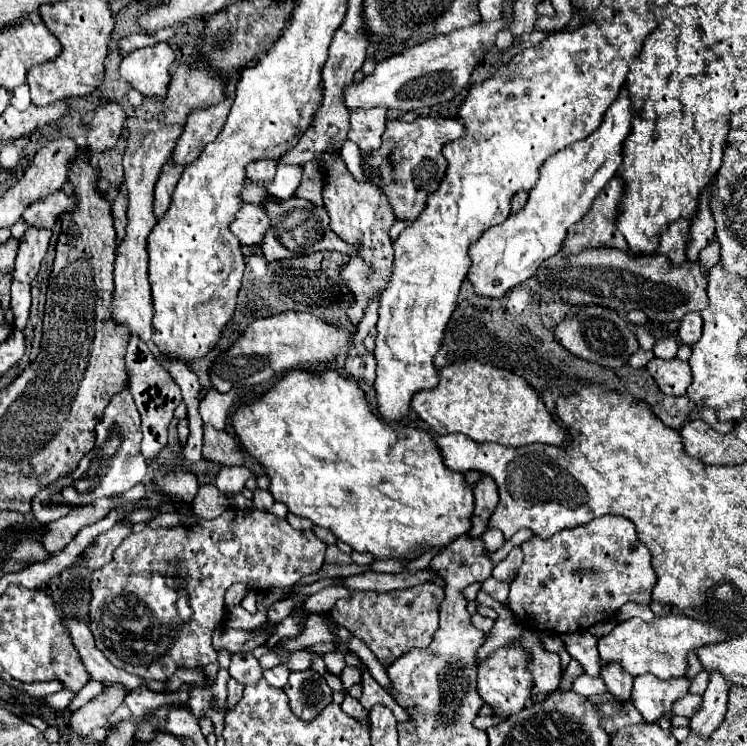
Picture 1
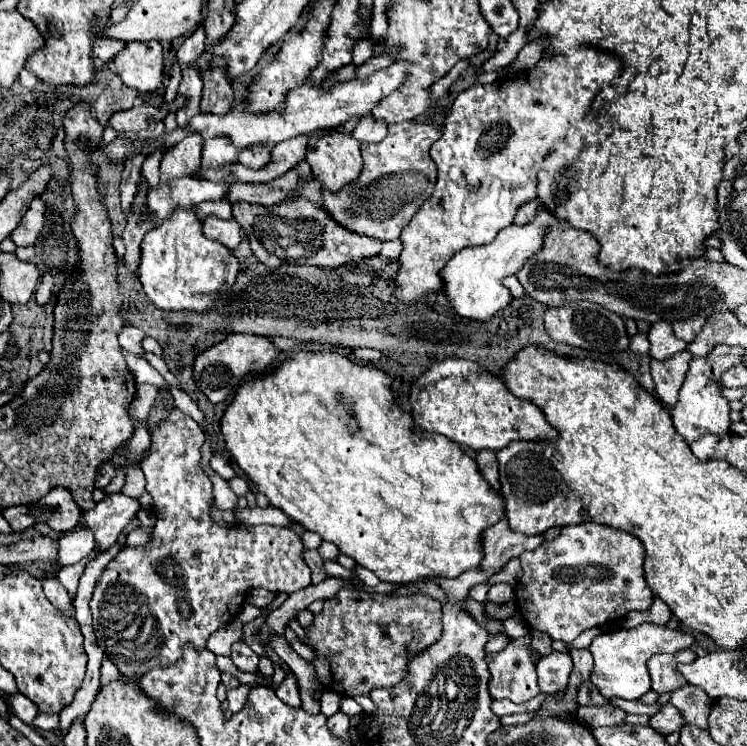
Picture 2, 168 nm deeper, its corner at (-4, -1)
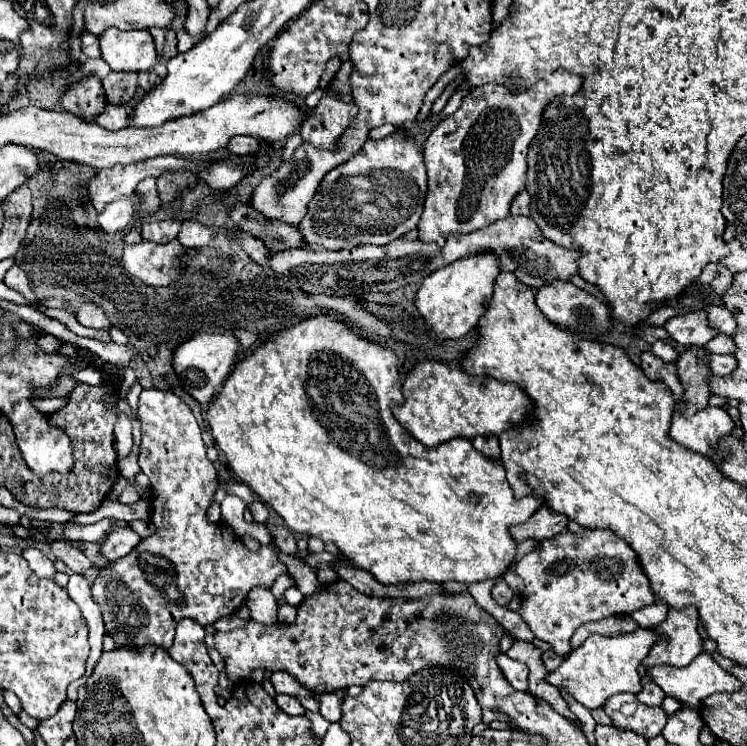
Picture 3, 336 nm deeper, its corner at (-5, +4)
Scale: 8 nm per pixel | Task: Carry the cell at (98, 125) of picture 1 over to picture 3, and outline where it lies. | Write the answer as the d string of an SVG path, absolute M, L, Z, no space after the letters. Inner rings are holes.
M111 72L103 80L105 98L109 104L129 102L137 90L137 74L135 72Z

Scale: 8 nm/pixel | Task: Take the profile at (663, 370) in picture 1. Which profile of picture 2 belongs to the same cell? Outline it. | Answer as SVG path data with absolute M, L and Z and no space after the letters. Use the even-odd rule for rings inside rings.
M688 351L676 353L666 361L652 359L650 373L656 385L656 395L662 399L666 407L674 407L678 401L678 391L684 383L684 377L688 373L688 365L692 361L692 355Z

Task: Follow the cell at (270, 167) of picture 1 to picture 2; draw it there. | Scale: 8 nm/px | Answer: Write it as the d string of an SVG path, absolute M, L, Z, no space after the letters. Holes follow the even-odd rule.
M260 145L246 147L238 155L238 163L242 163L244 167L250 167L250 169L264 167L268 163L268 159L270 159L270 149L268 147L260 147Z

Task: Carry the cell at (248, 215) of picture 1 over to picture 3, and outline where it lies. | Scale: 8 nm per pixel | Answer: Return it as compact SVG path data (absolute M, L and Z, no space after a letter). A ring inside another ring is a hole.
M183 220L183 226L181 226L181 232L177 234L177 238L183 246L201 248L213 240L213 234L215 234L213 226L201 224L199 220Z

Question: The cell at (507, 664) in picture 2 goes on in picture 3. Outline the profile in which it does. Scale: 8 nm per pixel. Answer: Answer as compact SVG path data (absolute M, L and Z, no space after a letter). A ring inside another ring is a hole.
M501 652L501 654L497 656L497 666L501 668L503 676L507 678L507 682L509 682L515 690L523 690L523 692L525 692L525 690L529 688L529 680L527 680L529 670L527 670L527 666L525 666L523 662L517 662L517 660L509 658L505 652Z

